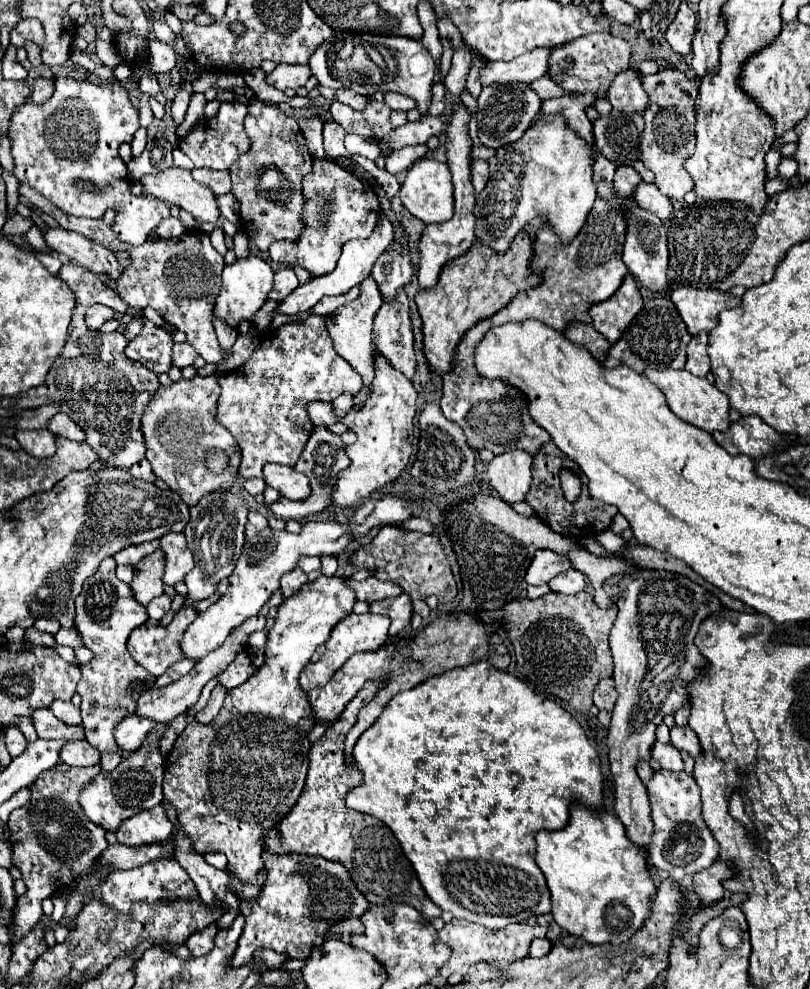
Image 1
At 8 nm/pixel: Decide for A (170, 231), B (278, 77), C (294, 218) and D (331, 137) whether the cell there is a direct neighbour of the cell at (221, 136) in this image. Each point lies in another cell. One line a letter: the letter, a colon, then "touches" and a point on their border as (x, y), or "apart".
A: apart
B: apart
C: touches (247, 135)
D: apart

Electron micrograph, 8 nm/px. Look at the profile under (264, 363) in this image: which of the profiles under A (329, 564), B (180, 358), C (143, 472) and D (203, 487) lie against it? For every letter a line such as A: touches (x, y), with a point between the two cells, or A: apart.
A: apart
B: apart
C: apart
D: touches (225, 426)

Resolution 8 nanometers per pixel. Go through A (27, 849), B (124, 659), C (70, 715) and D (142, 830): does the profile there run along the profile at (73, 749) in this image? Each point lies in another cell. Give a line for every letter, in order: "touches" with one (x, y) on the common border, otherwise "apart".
A: touches (78, 766)
B: touches (92, 745)
C: apart
D: apart

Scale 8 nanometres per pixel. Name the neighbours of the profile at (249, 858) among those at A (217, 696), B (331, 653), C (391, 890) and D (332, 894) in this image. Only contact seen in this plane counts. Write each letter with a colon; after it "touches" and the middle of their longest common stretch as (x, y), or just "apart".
A: touches (216, 715)
B: touches (299, 676)
C: touches (295, 802)
D: touches (262, 883)

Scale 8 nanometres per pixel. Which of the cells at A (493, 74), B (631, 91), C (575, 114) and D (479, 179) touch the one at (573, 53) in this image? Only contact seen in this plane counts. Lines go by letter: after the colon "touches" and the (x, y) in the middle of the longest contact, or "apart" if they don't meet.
A: touches (548, 61)
B: touches (615, 77)
C: touches (586, 93)
D: apart

